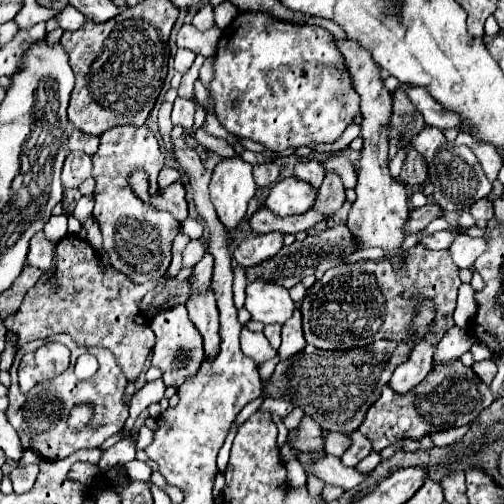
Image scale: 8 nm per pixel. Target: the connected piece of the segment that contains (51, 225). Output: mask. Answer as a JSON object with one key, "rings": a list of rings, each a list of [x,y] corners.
{"rings":[[[52,215],[50,221],[44,225],[44,233],[48,239],[58,243],[66,235],[66,215],[58,215],[58,217]]]}

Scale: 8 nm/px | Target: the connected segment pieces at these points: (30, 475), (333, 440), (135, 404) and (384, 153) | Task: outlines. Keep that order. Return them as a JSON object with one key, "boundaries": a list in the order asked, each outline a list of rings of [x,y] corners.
{"boundaries":[[[[38,465],[16,467],[16,469],[10,473],[10,479],[12,479],[14,491],[16,491],[16,493],[24,493],[24,491],[28,491],[28,489],[34,485],[36,475],[38,475]]],[[[326,433],[326,453],[342,457],[350,447],[350,437],[346,433]]],[[[156,379],[152,383],[146,383],[144,389],[140,389],[138,393],[134,393],[132,397],[132,403],[130,403],[130,417],[126,421],[126,427],[132,430],[132,425],[136,421],[136,417],[152,403],[158,403],[162,397],[164,397],[166,391],[166,385],[162,379]]],[[[340,39],[336,41],[338,51],[344,57],[346,69],[350,71],[350,79],[354,83],[354,91],[360,95],[360,111],[362,111],[362,131],[360,137],[364,141],[362,155],[360,155],[360,167],[358,167],[358,185],[356,185],[356,195],[358,199],[354,201],[346,225],[354,233],[360,249],[368,247],[382,247],[388,251],[388,257],[392,259],[394,265],[402,263],[402,241],[404,241],[404,225],[408,221],[408,195],[406,195],[406,185],[398,183],[390,171],[388,171],[388,127],[390,127],[390,117],[392,117],[392,95],[386,91],[380,79],[380,67],[372,61],[370,51],[354,43],[352,39]]]]}

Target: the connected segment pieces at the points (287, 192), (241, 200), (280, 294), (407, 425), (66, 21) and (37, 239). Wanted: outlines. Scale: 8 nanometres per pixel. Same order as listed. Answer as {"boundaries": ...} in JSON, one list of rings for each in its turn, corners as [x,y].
{"boundaries":[[[[286,177],[270,189],[266,207],[280,217],[298,215],[298,213],[306,213],[314,205],[316,197],[318,197],[318,189],[310,187],[310,183],[300,181],[298,177]]],[[[232,157],[216,165],[210,181],[210,199],[220,223],[228,231],[234,231],[246,217],[248,201],[254,197],[254,191],[256,183],[250,163],[240,157]]],[[[254,281],[246,287],[246,305],[254,321],[264,325],[280,323],[284,325],[296,309],[296,303],[290,299],[288,291],[278,285]]],[[[454,361],[452,365],[434,367],[430,375],[426,375],[426,379],[408,395],[394,395],[394,391],[390,391],[390,387],[386,385],[380,399],[366,413],[360,431],[372,441],[372,449],[380,453],[388,445],[408,437],[420,441],[430,433],[468,425],[482,413],[482,409],[490,407],[492,401],[494,393],[490,391],[490,387],[482,383],[470,367],[464,367],[462,361]]],[[[68,5],[64,11],[60,11],[60,13],[56,15],[56,19],[58,19],[58,23],[60,23],[60,29],[64,29],[64,31],[78,31],[78,29],[82,29],[84,23],[86,23],[84,15],[80,15],[80,11],[76,11],[76,9],[70,7],[70,5]]],[[[38,231],[32,241],[30,241],[30,253],[28,253],[28,265],[34,265],[42,271],[50,271],[52,263],[52,253],[54,253],[54,243],[44,237],[42,231]]]]}

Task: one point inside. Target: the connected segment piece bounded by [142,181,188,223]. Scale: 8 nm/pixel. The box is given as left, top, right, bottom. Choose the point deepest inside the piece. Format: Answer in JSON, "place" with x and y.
{"place":[172,199]}

